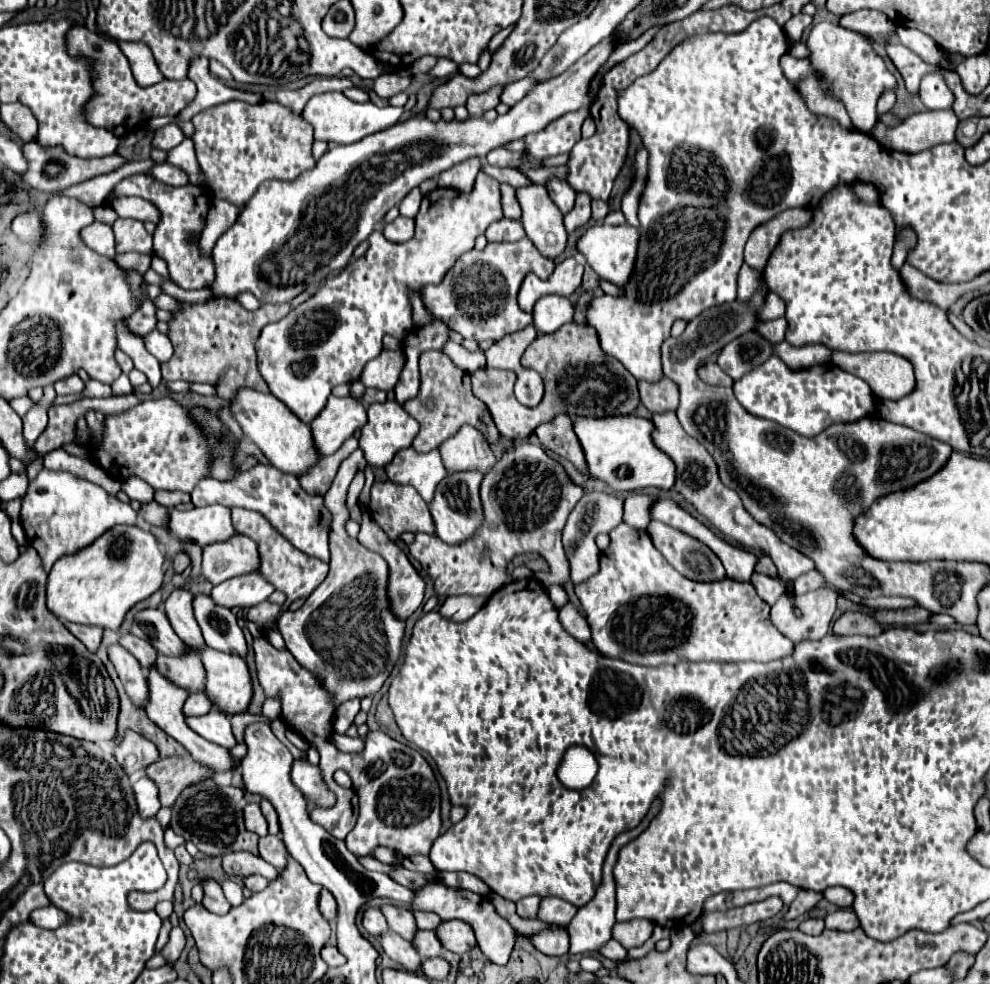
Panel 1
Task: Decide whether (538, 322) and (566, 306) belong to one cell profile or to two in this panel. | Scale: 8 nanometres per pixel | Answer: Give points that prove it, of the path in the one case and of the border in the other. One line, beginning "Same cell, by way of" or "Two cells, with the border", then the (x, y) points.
Same cell, by way of (541, 322)

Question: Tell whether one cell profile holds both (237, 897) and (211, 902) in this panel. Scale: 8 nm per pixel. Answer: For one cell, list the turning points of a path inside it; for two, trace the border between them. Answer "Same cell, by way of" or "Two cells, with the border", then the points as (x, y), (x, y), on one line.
Two cells, with the border (220, 880), (221, 888), (223, 889), (223, 892), (225, 893), (225, 896), (227, 897), (227, 900), (231, 903), (232, 907)

